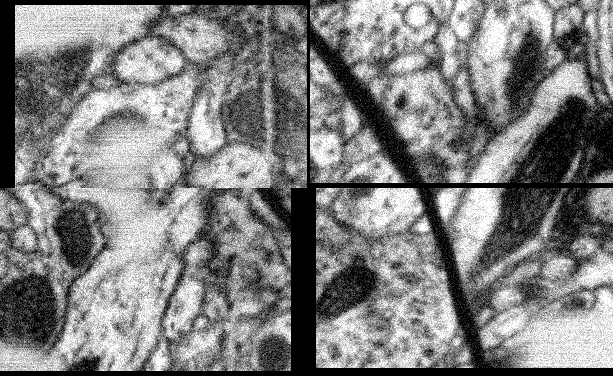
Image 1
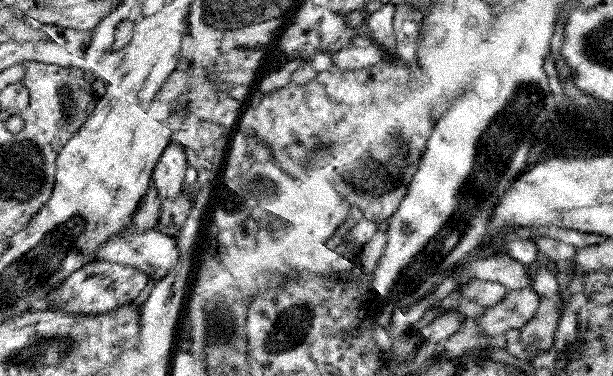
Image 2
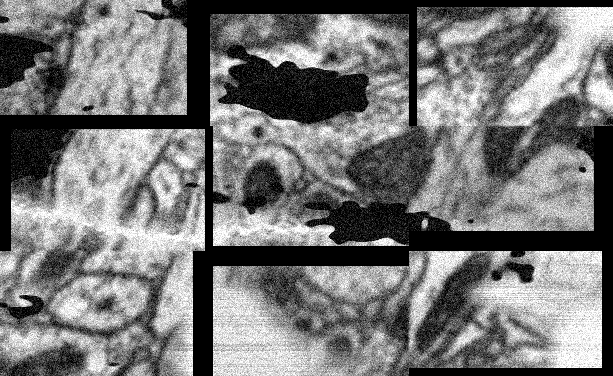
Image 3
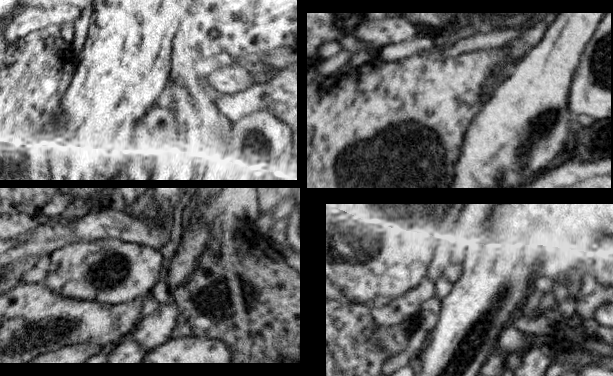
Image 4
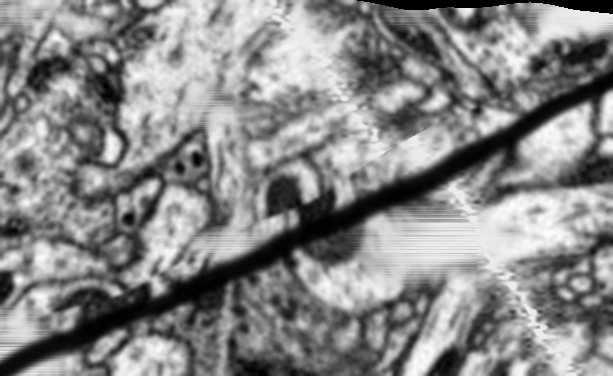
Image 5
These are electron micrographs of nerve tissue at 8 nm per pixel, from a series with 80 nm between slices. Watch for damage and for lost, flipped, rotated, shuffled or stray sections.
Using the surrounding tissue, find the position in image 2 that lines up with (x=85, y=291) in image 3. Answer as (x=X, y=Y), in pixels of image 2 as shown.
(x=79, y=278)

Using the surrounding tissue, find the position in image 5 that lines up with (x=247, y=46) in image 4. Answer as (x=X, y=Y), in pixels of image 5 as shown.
(x=302, y=107)

